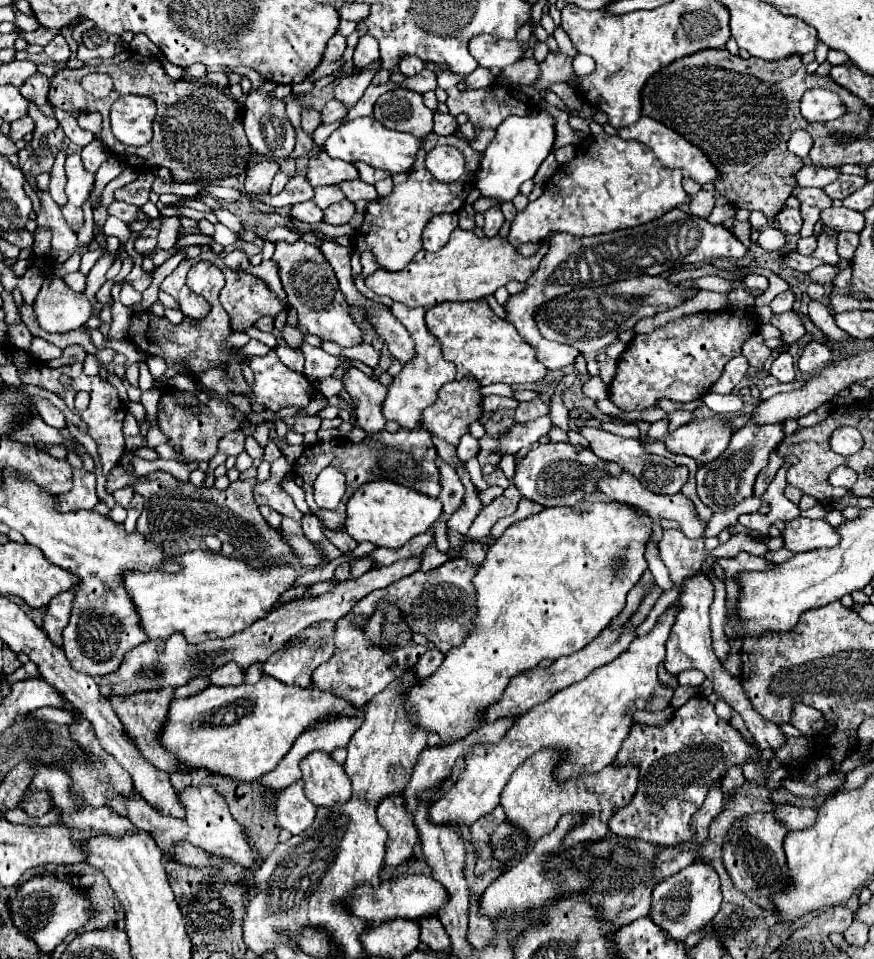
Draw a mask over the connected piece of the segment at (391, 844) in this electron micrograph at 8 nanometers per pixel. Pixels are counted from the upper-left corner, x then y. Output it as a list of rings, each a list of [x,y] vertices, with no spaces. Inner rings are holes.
[[[392,794],[380,800],[376,816],[382,828],[388,832],[386,866],[398,866],[412,856],[414,846],[420,842],[414,818],[404,808],[404,794]]]

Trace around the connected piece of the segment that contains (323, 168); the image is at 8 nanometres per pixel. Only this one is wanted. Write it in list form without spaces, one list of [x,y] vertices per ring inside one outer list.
[[[318,150],[318,154],[312,154],[306,168],[308,182],[316,186],[328,186],[328,184],[340,184],[344,180],[358,178],[358,170],[344,160],[330,158],[324,150]]]

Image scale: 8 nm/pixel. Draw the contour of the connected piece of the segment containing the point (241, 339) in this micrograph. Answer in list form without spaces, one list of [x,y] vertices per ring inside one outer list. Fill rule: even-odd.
[[[234,332],[234,334],[230,334],[228,338],[226,338],[226,342],[222,344],[222,352],[224,350],[232,350],[232,348],[242,348],[244,344],[248,344],[248,336],[246,334],[242,334],[242,332]]]

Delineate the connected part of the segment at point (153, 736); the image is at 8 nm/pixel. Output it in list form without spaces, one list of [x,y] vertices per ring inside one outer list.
[[[162,688],[162,690],[152,690],[152,692],[138,692],[136,696],[112,696],[108,698],[114,712],[118,714],[120,722],[124,724],[128,736],[134,740],[142,756],[154,764],[162,772],[180,772],[184,770],[184,764],[176,760],[176,756],[164,752],[160,748],[160,728],[164,728],[164,720],[168,718],[168,704],[174,700],[174,690],[172,688]]]

